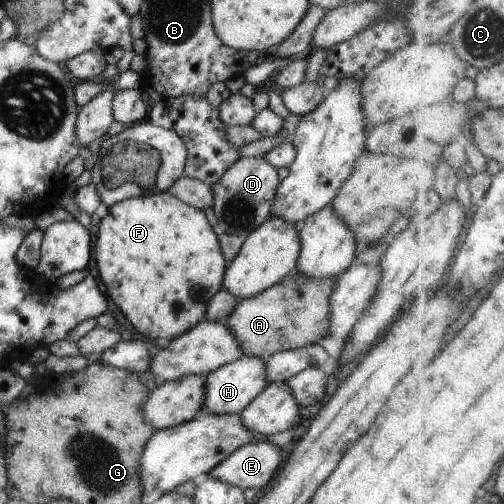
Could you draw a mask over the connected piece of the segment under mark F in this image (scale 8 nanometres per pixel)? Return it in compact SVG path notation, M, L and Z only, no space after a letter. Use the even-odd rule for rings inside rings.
M168 191L127 198L109 206L96 240L96 262L106 292L140 334L171 340L204 320L208 302L221 289L226 272L218 234L204 211L184 204Z

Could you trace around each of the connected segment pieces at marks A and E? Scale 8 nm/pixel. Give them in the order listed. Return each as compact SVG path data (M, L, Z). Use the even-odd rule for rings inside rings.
M294 268L274 286L241 299L226 319L240 350L265 361L277 352L321 342L330 330L330 296L336 283L337 277L308 278Z
M250 442L214 466L206 477L227 482L243 491L246 488L261 489L282 464L280 450L270 442Z

